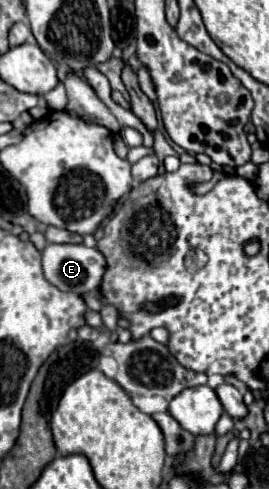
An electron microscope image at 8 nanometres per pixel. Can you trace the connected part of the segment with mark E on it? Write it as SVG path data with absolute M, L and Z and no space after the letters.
M48 244L42 252L42 270L58 290L80 296L98 288L106 262L96 248L84 244Z

